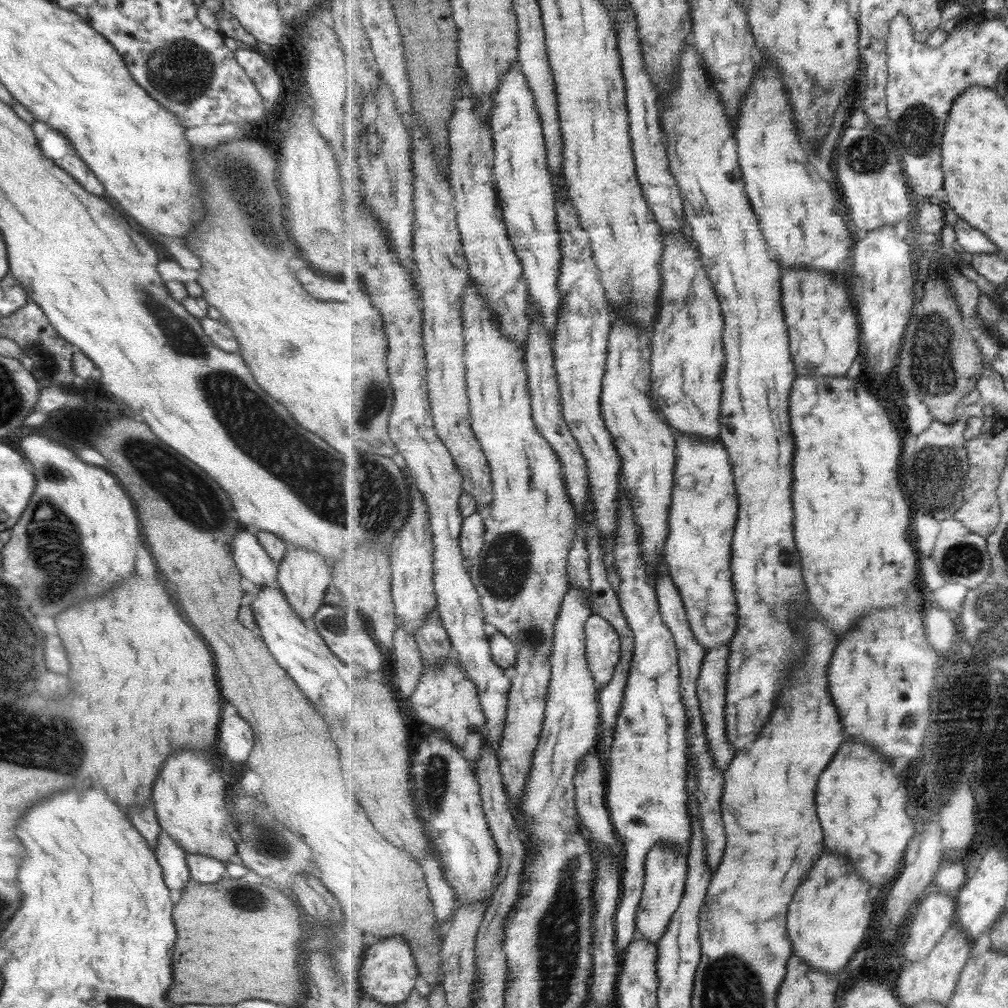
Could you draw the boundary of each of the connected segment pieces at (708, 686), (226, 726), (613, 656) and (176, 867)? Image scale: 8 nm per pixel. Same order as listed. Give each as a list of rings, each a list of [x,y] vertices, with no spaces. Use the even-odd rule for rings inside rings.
[[[722,644],[713,650],[709,650],[705,655],[701,674],[698,680],[698,694],[701,711],[703,711],[703,721],[706,728],[706,737],[708,738],[709,749],[717,768],[727,770],[736,756],[731,741],[727,734],[726,723],[726,704],[728,694],[728,660],[730,655],[730,644]]]
[[[238,715],[229,716],[219,722],[217,738],[223,742],[223,754],[231,762],[245,764],[245,760],[251,753],[254,740],[249,724]]]
[[[592,614],[585,630],[589,668],[602,689],[611,683],[620,663],[622,642],[616,628],[604,616]]]
[[[161,831],[154,846],[154,855],[161,867],[165,886],[181,892],[185,881],[190,878],[186,865],[186,852]]]

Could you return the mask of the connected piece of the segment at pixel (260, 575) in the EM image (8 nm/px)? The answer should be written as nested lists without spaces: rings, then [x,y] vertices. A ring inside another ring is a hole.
[[[241,529],[233,539],[232,559],[240,576],[255,584],[256,587],[267,586],[276,580],[278,564],[266,553],[258,543],[250,529]]]

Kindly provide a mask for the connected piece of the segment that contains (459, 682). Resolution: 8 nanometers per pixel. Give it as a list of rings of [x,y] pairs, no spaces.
[[[449,657],[438,667],[432,667],[424,660],[421,681],[423,682],[419,682],[415,690],[415,696],[411,696],[411,708],[415,712],[415,718],[433,728],[433,731],[447,733],[461,750],[465,760],[469,760],[473,768],[477,768],[488,736],[487,717],[481,707],[477,687],[468,679],[468,674],[459,662],[459,658]]]

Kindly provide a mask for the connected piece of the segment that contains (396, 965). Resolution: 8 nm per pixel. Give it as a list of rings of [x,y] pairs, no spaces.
[[[385,938],[379,940],[373,946],[366,949],[365,956],[361,968],[361,986],[367,996],[379,1001],[381,1004],[397,1004],[407,1000],[412,990],[417,984],[417,978],[420,977],[419,968],[417,966],[412,948],[401,938]]]

